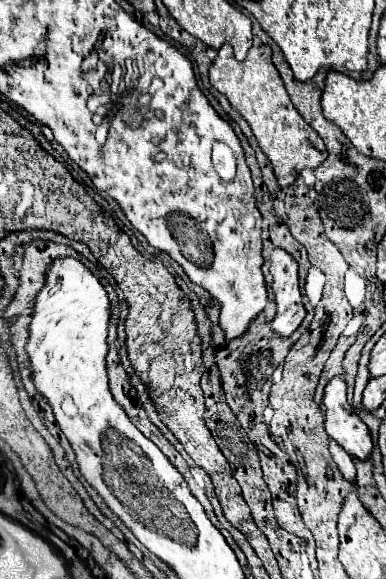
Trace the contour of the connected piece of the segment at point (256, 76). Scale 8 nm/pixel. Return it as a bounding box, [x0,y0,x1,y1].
[209,44,327,186]

